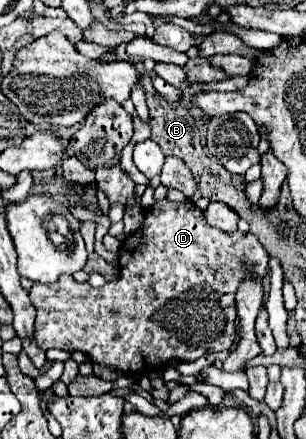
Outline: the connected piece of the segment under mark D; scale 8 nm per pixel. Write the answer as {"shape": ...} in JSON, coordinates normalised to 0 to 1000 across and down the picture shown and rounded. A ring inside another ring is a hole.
{"shape":[[[513,458],[493,476],[474,481],[474,499],[461,522],[448,522],[435,535],[422,535],[389,572],[389,636],[343,645],[324,658],[304,658],[291,645],[245,645],[232,626],[199,626],[180,645],[167,649],[141,649],[141,645],[108,645],[95,677],[101,690],[121,704],[121,727],[114,727],[114,777],[121,786],[154,800],[154,795],[212,795],[212,800],[265,800],[278,804],[304,827],[337,827],[337,831],[369,831],[376,841],[389,841],[395,850],[422,854],[422,859],[454,859],[454,854],[487,854],[507,836],[546,836],[559,831],[565,818],[585,822],[637,822],[670,804],[696,804],[696,800],[748,800],[768,781],[768,658],[781,654],[781,640],[807,626],[807,622],[846,622],[846,631],[859,631],[879,617],[879,581],[859,567],[859,558],[840,549],[840,540],[827,531],[788,531],[788,526],[761,526],[761,531],[735,531],[722,522],[703,522],[676,508],[663,508],[663,485],[624,462],[624,458],[598,458],[598,462],[565,462],[565,458]],[[363,704],[382,708],[382,718],[363,718]]]}

